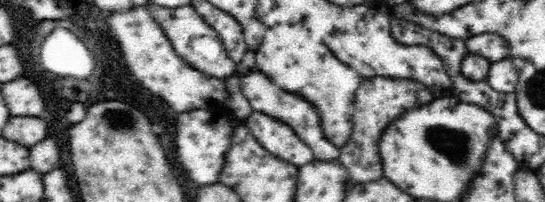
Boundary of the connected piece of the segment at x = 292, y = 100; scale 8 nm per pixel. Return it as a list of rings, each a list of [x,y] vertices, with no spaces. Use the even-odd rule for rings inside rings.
[[[253,69],[253,71],[249,72],[247,77],[240,79],[240,84],[243,95],[249,99],[249,103],[254,111],[268,115],[270,118],[275,118],[276,120],[279,120],[285,125],[291,127],[293,132],[297,134],[297,137],[302,142],[305,141],[305,145],[309,145],[309,147],[313,149],[313,153],[315,153],[315,157],[317,157],[317,159],[321,159],[321,161],[325,162],[339,159],[339,153],[341,153],[341,151],[339,151],[333,143],[329,143],[328,139],[323,137],[319,115],[317,115],[315,108],[309,105],[307,101],[299,99],[299,97],[297,97],[297,95],[293,95],[293,93],[285,93],[283,89],[275,87],[275,83],[273,83],[273,81],[269,81],[267,76],[263,75],[263,73],[259,73],[257,69]]]

